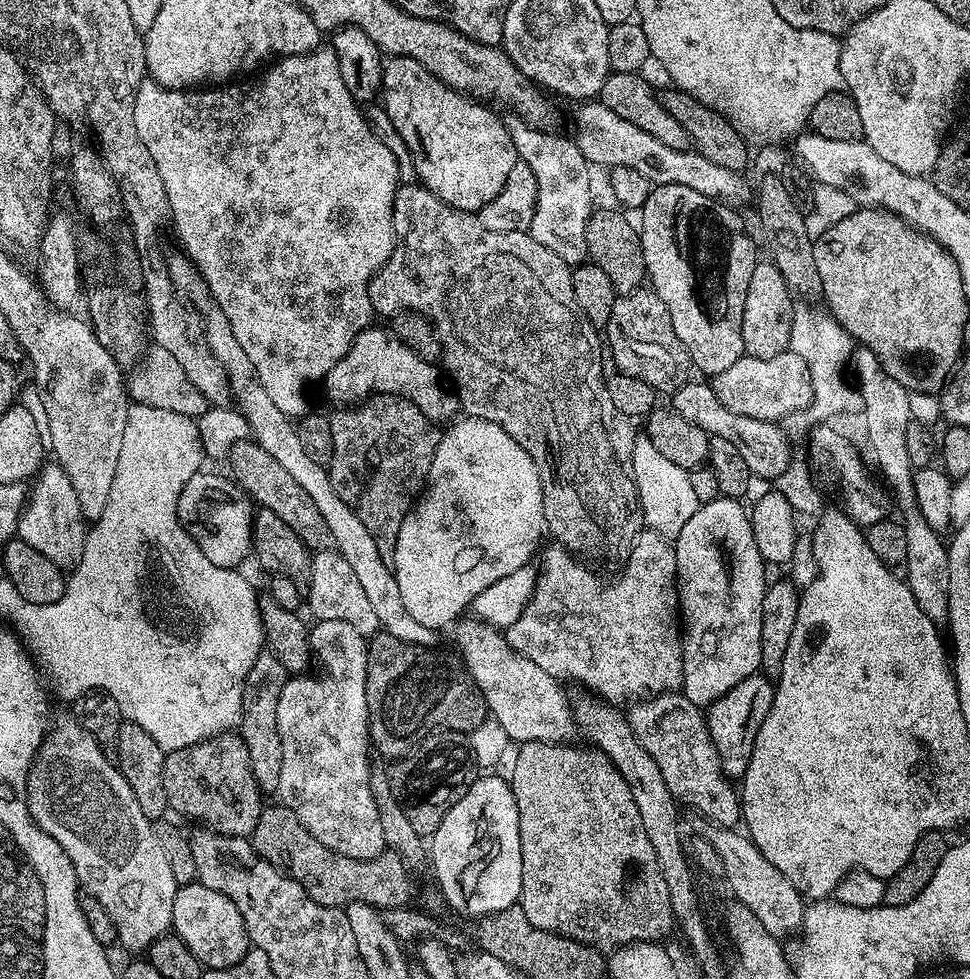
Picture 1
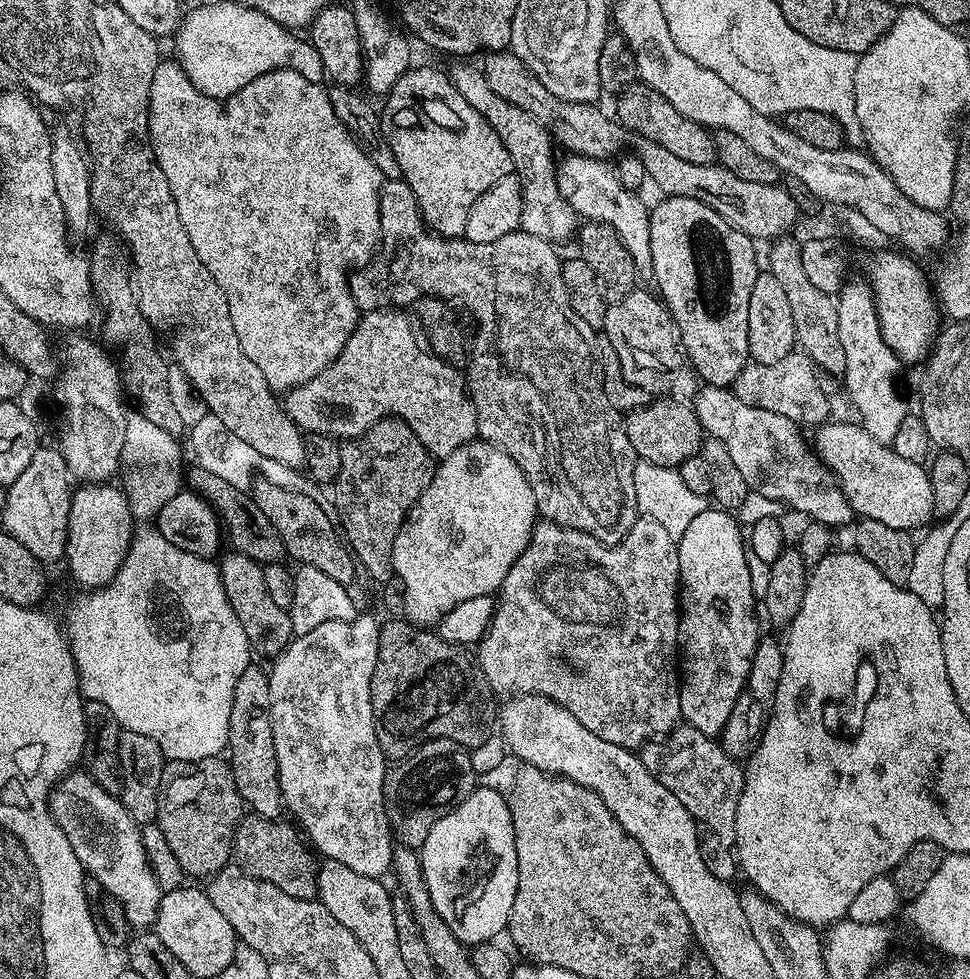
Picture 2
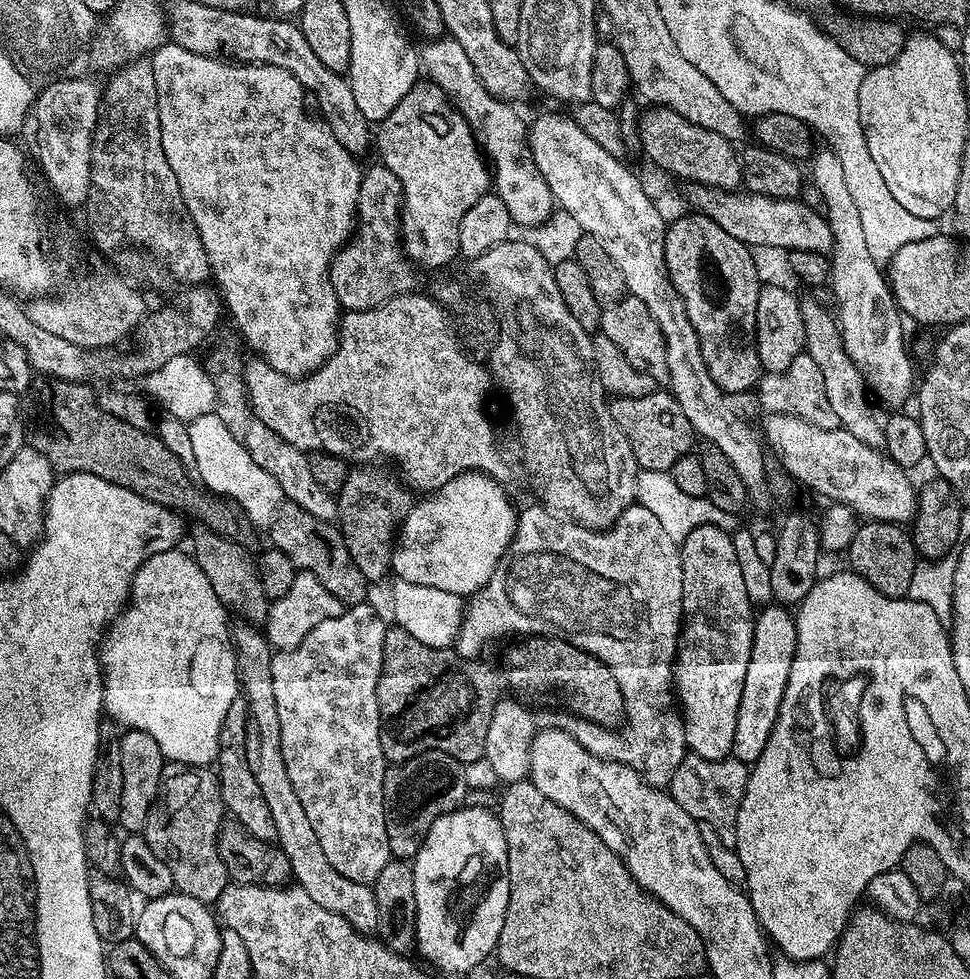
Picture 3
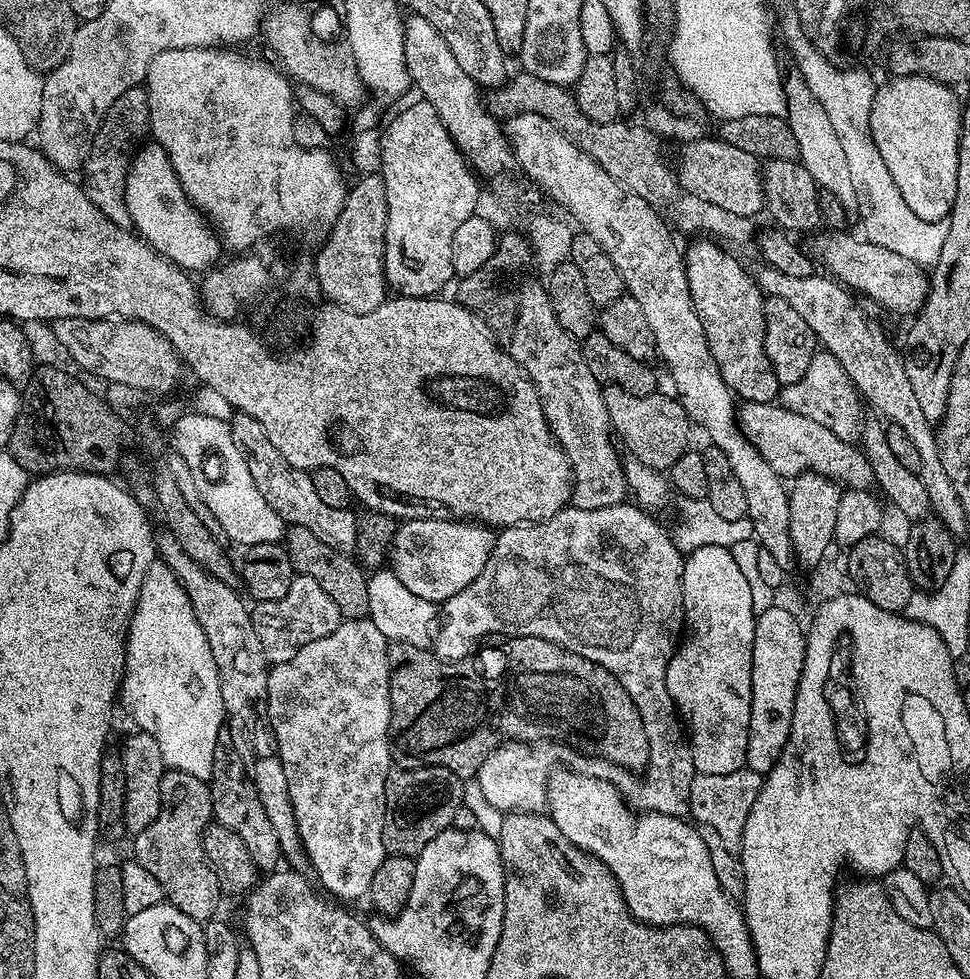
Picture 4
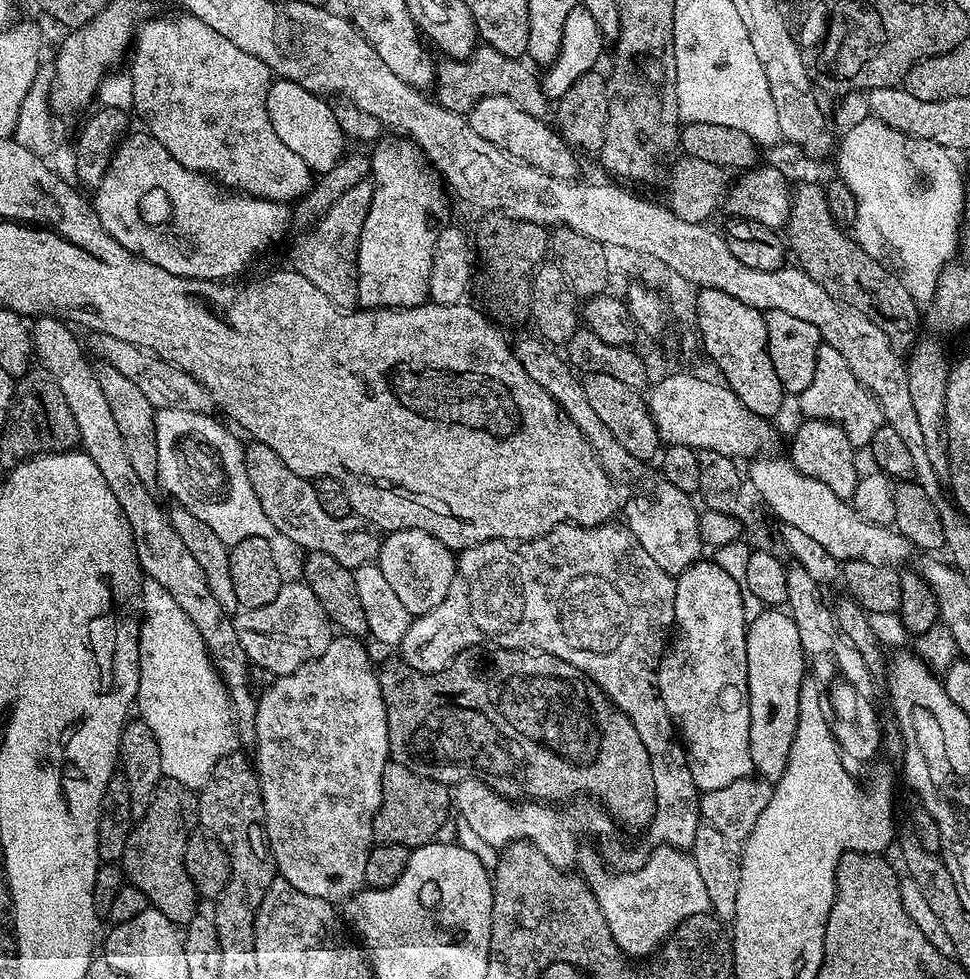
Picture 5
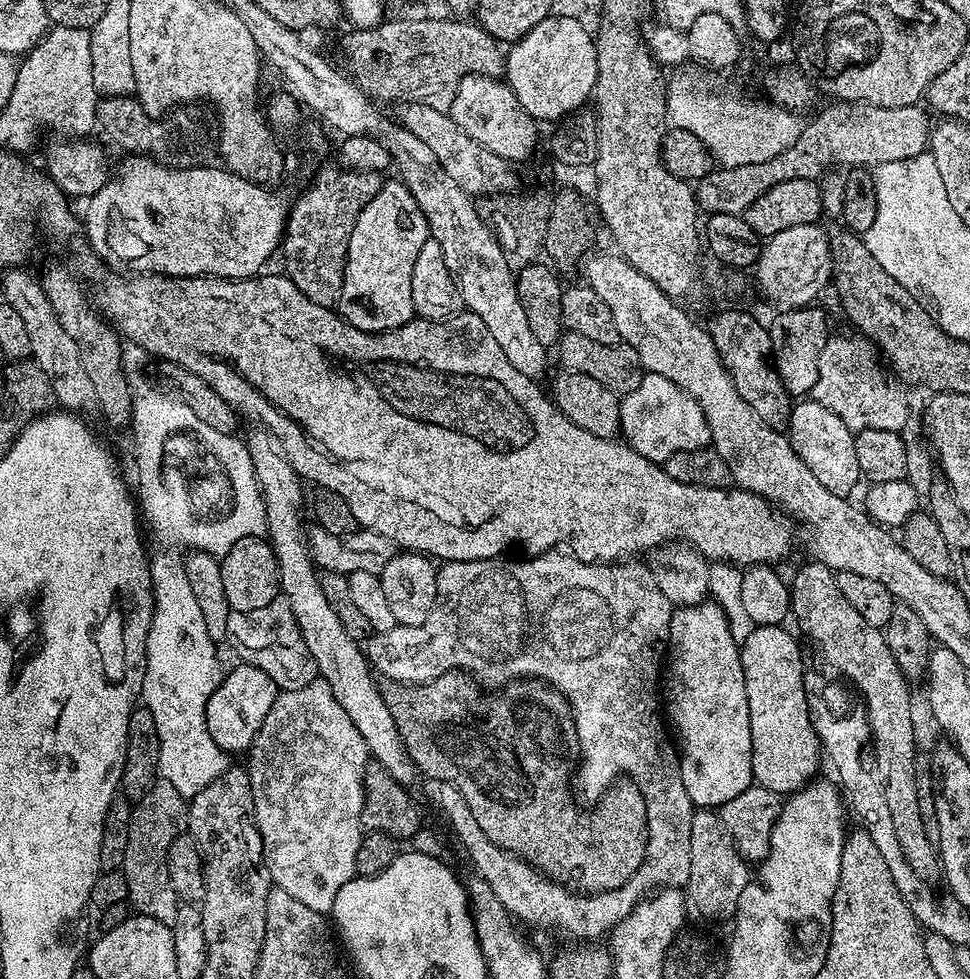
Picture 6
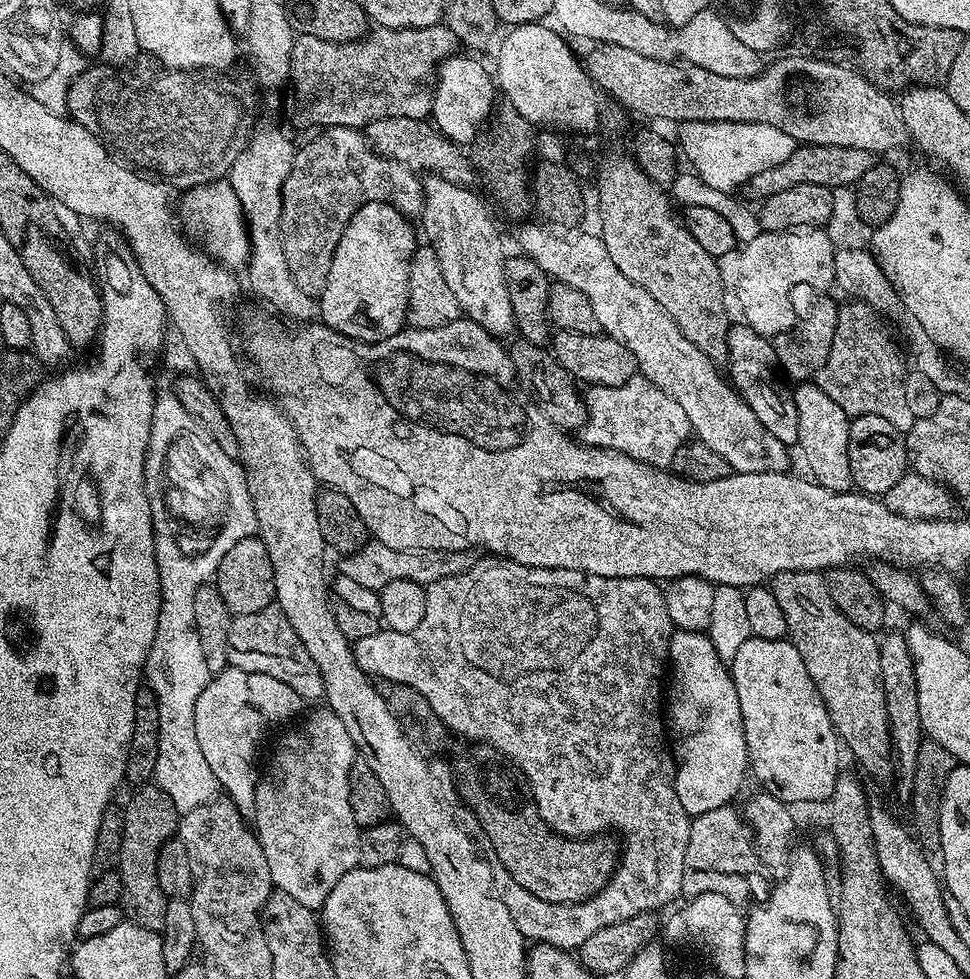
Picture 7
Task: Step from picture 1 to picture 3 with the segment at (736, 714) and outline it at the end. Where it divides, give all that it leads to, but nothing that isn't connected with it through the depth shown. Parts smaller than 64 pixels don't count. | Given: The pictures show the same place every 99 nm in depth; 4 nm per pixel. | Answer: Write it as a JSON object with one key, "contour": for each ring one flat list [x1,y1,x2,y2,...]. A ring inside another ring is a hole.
{"contour":[[764,606,755,613,750,666,746,666,746,682,742,686,742,702,738,708,738,726,732,747,732,756,746,765,755,764,770,742,782,698,786,694,797,642,796,618,787,607]]}

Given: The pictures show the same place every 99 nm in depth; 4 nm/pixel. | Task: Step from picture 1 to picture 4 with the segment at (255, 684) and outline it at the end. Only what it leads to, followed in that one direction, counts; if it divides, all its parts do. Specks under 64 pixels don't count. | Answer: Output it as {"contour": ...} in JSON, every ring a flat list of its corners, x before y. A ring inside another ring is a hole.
{"contour":[[227,730,220,731,218,742,214,746,210,787,215,823,226,826,226,830,234,830,234,834,242,838,246,850,250,850,250,858,254,858,257,869,275,869,279,865,276,863,281,863,282,860,278,834,274,834,274,826,270,826,270,817,262,807,262,798,258,798,258,790,246,774,246,766,242,766,242,758,238,758,234,742]]}

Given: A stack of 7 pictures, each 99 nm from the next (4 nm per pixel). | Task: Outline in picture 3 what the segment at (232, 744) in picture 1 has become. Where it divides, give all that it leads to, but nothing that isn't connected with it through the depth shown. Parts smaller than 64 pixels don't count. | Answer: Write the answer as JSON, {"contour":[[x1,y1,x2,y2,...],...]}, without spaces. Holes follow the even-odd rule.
{"contour":[[165,763,160,794,142,835,150,850,170,866,172,882,179,895,198,898,198,902,212,906,220,899,222,890,228,888,230,877,226,862,222,862,216,845,220,825,225,820,220,777,211,767]]}

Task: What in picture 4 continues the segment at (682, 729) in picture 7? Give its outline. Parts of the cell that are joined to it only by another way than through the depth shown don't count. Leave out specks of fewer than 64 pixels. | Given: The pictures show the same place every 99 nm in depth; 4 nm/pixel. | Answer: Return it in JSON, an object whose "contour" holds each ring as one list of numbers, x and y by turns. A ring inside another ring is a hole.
{"contour":[[698,546,687,553,682,578,682,598,684,599,684,629,678,647,673,651,670,662,666,666,666,690,670,690,670,698,676,704,676,711,686,729,686,739,692,749,693,769,701,776,725,776,745,767,744,754,748,745,748,726,750,724,750,706,752,705,752,651,754,650,754,630,757,614,751,598,750,583,746,576,738,570,730,548,722,546]]}

